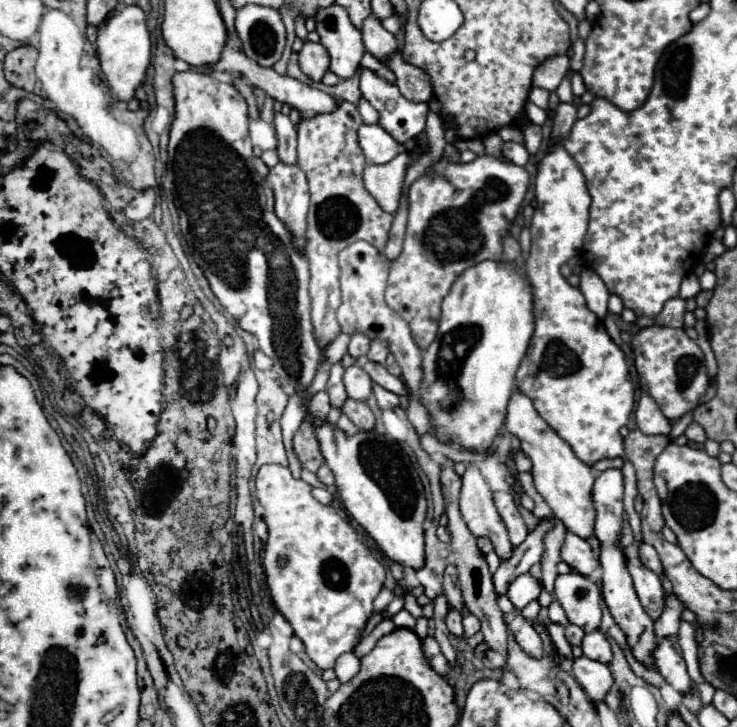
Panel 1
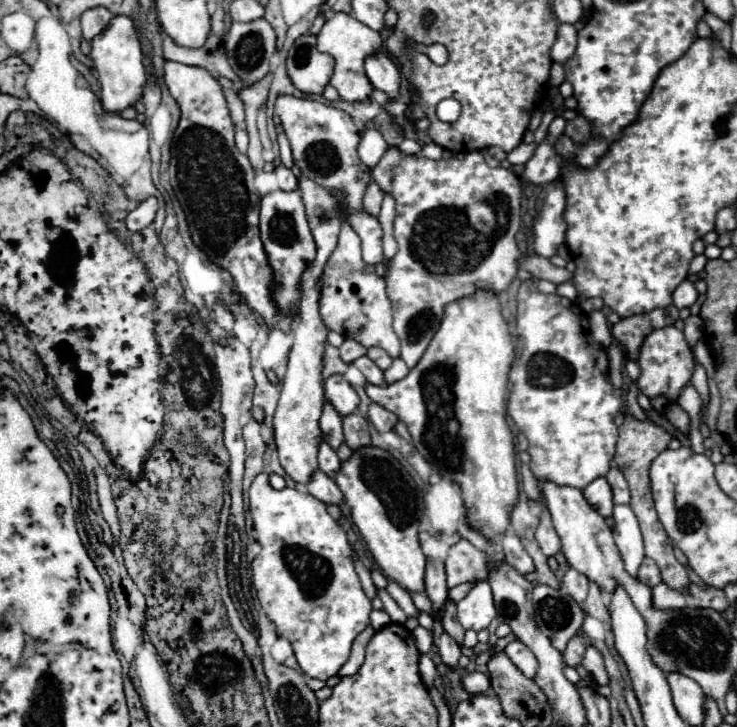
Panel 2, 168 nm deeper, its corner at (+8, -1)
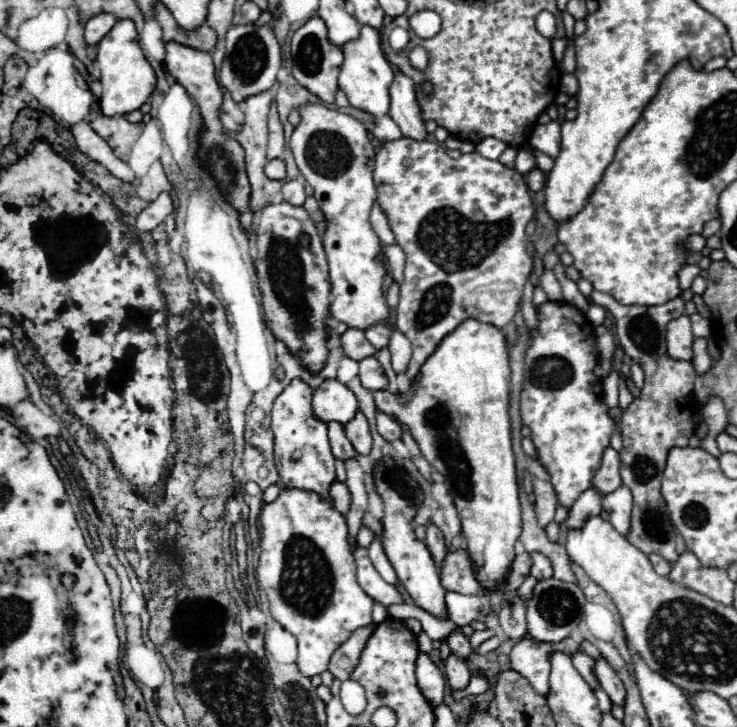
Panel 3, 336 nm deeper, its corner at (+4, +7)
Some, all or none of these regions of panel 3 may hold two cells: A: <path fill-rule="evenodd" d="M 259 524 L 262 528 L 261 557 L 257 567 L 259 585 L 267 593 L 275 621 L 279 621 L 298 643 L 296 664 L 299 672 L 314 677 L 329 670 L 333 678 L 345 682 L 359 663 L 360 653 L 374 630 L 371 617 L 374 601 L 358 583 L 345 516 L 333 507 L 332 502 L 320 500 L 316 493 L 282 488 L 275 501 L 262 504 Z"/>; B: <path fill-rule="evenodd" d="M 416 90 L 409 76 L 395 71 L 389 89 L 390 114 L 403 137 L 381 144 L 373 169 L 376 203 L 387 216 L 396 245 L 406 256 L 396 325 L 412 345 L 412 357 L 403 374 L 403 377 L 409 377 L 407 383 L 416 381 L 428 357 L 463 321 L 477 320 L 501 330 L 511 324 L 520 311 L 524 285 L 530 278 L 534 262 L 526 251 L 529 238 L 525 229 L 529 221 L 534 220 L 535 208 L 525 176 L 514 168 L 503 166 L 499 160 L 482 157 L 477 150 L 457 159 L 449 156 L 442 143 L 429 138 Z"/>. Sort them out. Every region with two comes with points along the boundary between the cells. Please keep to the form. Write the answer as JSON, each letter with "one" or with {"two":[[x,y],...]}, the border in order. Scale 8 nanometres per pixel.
{"A":{"two":[[372,625],[357,628],[332,653],[327,664],[328,669]]},"B":{"two":[[403,137],[414,140],[430,138]]}}

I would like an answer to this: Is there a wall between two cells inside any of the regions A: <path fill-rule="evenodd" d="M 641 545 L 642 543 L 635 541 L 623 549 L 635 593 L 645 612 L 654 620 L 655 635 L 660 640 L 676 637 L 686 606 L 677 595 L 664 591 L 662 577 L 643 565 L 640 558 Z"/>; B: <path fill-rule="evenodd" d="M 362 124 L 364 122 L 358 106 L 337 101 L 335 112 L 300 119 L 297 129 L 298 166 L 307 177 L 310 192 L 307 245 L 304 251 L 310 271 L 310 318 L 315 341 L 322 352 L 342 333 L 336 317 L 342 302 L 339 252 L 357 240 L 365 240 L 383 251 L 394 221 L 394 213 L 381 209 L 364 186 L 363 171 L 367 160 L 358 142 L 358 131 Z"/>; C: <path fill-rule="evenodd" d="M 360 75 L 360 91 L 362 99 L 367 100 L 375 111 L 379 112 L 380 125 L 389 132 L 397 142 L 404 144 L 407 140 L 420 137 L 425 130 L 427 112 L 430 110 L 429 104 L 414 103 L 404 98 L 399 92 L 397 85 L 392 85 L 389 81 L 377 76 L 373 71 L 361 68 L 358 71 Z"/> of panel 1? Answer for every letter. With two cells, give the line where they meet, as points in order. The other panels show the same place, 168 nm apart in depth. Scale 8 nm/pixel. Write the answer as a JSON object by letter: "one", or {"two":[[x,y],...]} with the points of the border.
{"A":{"two":[[666,593],[663,597],[662,610],[656,620]]},"B":"one","C":"one"}

